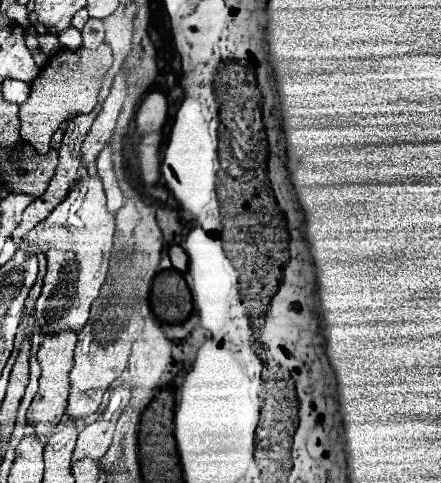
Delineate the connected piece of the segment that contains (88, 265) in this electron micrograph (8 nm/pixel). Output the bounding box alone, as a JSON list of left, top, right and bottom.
[27,173,115,331]

